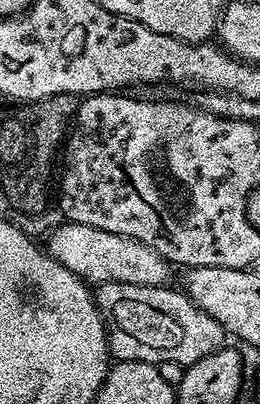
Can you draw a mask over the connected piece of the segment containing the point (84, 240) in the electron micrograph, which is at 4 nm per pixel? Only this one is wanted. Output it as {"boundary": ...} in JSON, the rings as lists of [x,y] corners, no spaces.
{"boundary":[[[70,221],[47,234],[46,241],[46,251],[54,260],[93,286],[99,287],[106,283],[130,283],[142,287],[169,284],[170,262],[158,255],[158,251],[126,235],[114,235],[114,231],[98,231],[98,227],[86,227]]]}

